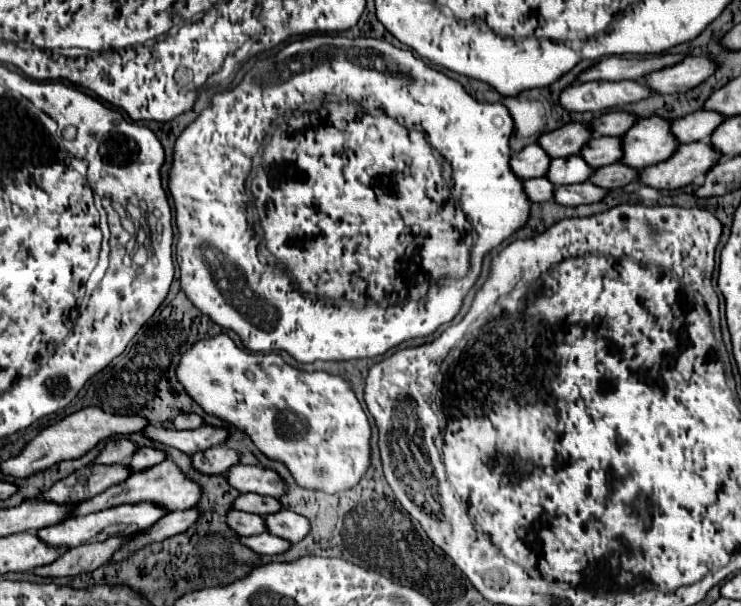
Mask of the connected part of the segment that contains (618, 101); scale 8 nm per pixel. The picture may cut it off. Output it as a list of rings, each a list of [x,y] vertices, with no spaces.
[[[593,81],[571,85],[561,91],[559,105],[565,111],[603,111],[609,107],[629,105],[653,95],[651,89],[637,81]]]

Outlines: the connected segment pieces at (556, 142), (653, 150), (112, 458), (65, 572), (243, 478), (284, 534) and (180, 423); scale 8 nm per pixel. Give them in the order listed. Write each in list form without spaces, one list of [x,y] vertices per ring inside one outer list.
[[[567,123],[555,131],[547,131],[539,135],[537,145],[543,147],[543,151],[551,159],[555,159],[555,157],[577,155],[589,139],[591,139],[591,131],[585,123]]]
[[[659,117],[639,119],[621,137],[623,157],[619,163],[633,169],[645,169],[649,165],[661,163],[663,159],[669,159],[679,145],[669,131],[669,123],[671,121]]]
[[[119,437],[119,439],[113,439],[105,445],[105,449],[89,463],[89,465],[111,465],[111,463],[129,463],[133,453],[135,453],[137,445],[127,441],[125,437]]]
[[[111,537],[103,543],[91,543],[69,549],[65,555],[61,555],[61,559],[33,569],[33,573],[39,577],[73,577],[95,571],[97,567],[105,565],[111,559],[111,555],[129,539],[131,537]]]
[[[237,463],[229,467],[225,477],[227,477],[227,483],[239,493],[257,493],[257,495],[269,495],[269,497],[279,497],[285,493],[285,485],[281,483],[279,475],[271,469]]]
[[[279,509],[279,513],[269,513],[263,517],[263,521],[265,521],[265,529],[271,535],[287,539],[289,543],[301,541],[311,529],[305,517],[295,515],[293,511],[287,511],[287,509]]]
[[[177,415],[171,419],[173,429],[197,429],[201,425],[199,415]]]

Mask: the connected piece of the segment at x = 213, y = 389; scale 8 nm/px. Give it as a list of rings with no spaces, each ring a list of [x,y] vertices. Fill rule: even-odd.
[[[217,333],[211,339],[201,339],[181,355],[175,367],[175,377],[185,393],[207,413],[221,419],[225,425],[245,433],[253,445],[273,461],[281,461],[293,481],[303,489],[321,491],[327,495],[353,489],[371,465],[371,425],[355,397],[349,381],[327,371],[303,371],[287,365],[276,352],[251,353],[235,345],[227,333]]]

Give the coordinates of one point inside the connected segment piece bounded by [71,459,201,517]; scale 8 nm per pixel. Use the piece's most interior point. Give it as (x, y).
(164, 484)

